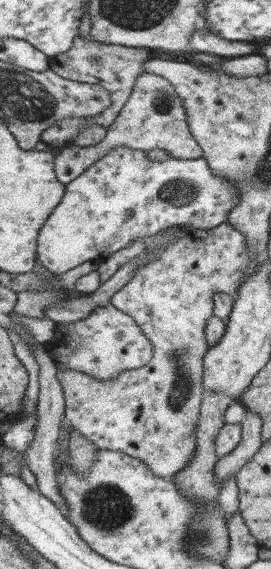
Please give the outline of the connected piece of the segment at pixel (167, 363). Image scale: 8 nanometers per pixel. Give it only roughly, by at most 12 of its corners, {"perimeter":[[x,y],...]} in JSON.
{"perimeter":[[226,222],[177,230],[111,304],[153,360],[58,369],[66,420],[159,477],[197,455],[207,319],[251,264]]}

